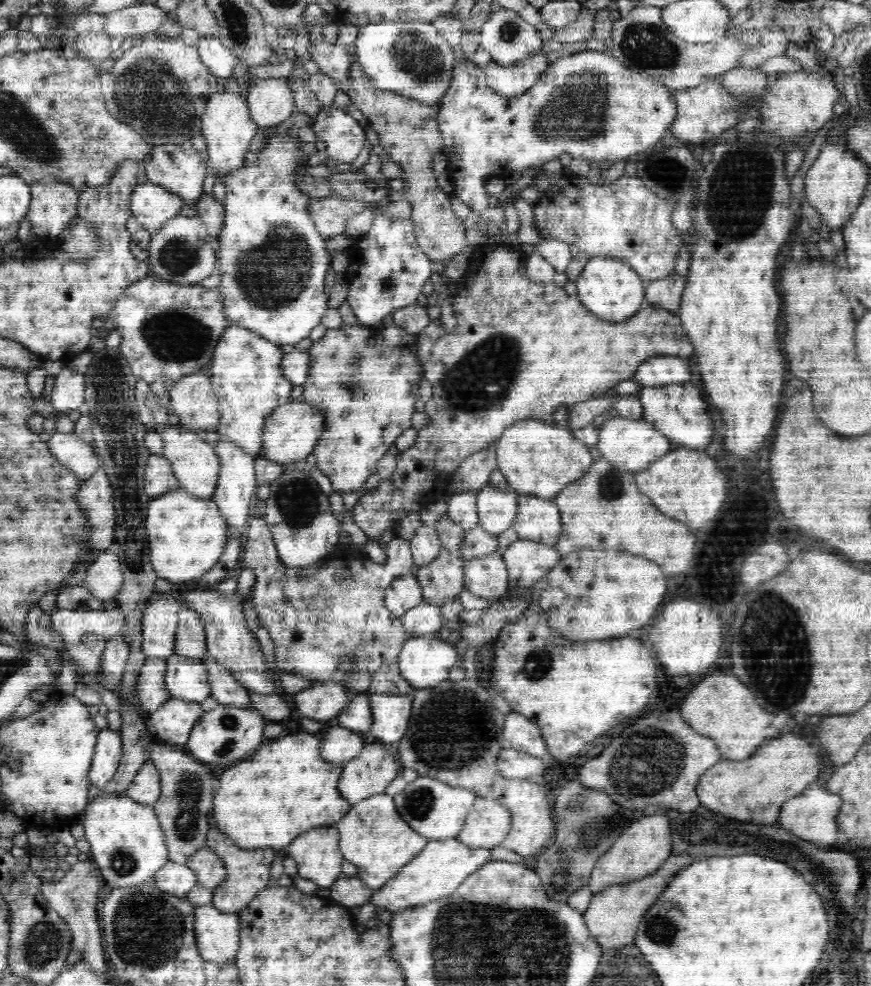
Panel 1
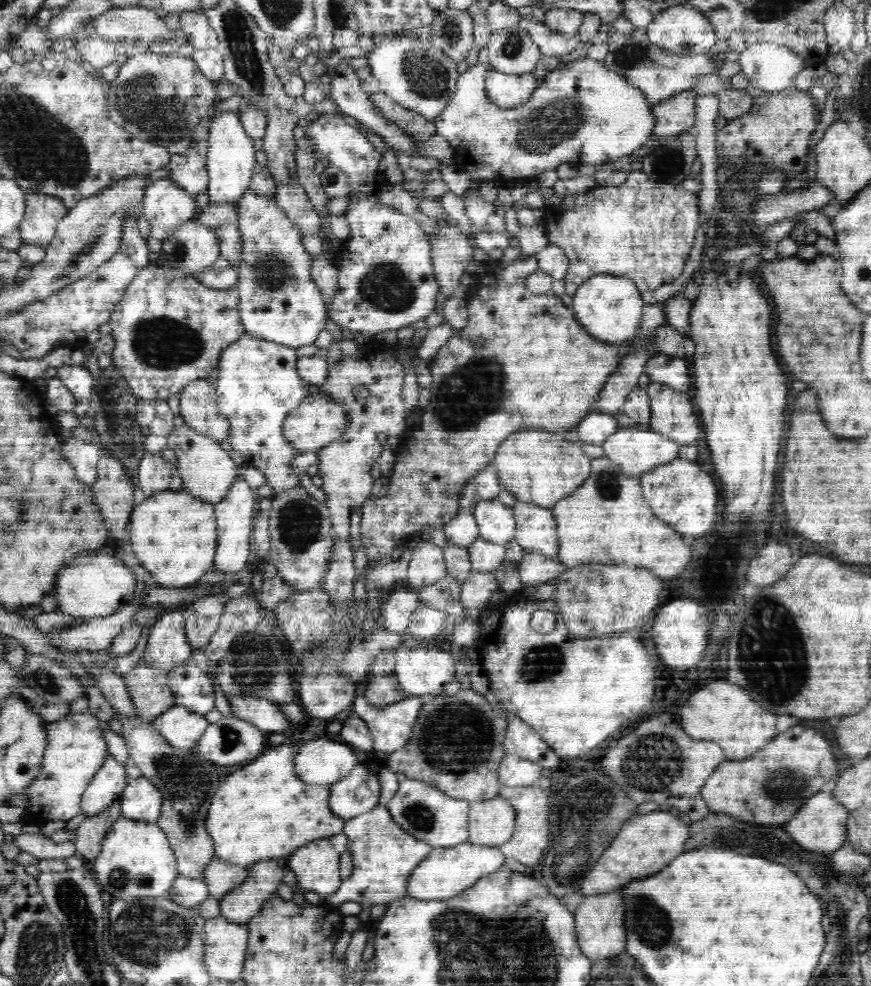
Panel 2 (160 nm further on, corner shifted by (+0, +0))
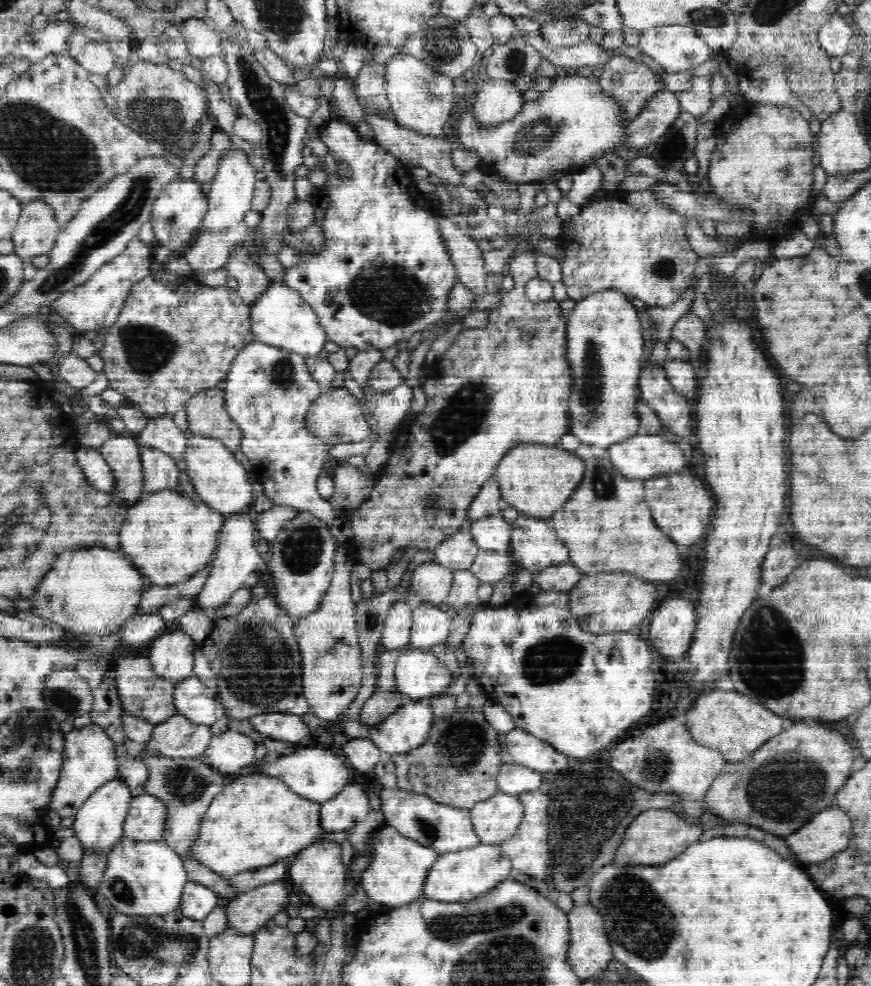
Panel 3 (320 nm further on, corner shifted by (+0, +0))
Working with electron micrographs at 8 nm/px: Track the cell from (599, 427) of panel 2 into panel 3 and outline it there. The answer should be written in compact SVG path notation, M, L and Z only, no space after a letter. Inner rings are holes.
M618 288L600 289L576 301L576 305L567 316L568 361L572 365L575 388L571 392L571 428L570 432L581 444L607 450L612 444L624 441L626 437L636 436L640 429L637 415L640 363L642 362L642 327L638 310L628 301L626 293Z

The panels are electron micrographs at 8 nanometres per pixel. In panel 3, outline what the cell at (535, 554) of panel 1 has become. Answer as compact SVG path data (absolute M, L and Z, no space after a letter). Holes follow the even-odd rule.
M570 562L558 565L548 565L533 574L533 582L537 582L541 589L556 592L568 592L576 585L579 577L583 575L581 570Z

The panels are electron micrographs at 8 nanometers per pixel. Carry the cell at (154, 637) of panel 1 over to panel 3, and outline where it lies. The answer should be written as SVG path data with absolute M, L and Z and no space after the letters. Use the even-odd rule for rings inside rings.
M180 630L154 639L150 663L154 673L175 685L185 677L193 676L195 641Z

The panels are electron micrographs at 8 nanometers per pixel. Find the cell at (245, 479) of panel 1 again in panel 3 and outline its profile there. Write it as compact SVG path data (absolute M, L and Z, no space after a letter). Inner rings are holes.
M241 509L240 512L226 513L225 522L221 526L221 534L217 540L217 548L214 559L211 562L211 568L208 574L208 580L200 594L196 596L198 608L201 608L207 614L214 614L218 608L221 608L232 596L236 590L240 590L246 582L246 578L252 572L260 572L267 561L262 559L255 540L256 528L251 521L250 509Z

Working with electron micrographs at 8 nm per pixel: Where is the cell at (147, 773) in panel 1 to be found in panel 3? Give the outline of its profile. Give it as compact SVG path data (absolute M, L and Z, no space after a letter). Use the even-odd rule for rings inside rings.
M145 793L132 798L129 802L128 812L125 813L123 832L126 837L139 840L162 840L164 841L164 826L167 816L165 802L159 797L152 796L151 793Z

